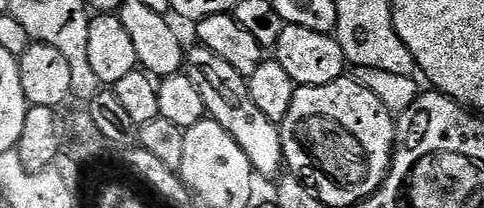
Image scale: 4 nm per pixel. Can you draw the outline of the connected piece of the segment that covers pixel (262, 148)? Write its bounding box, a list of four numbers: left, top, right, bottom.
[184,44,284,180]

